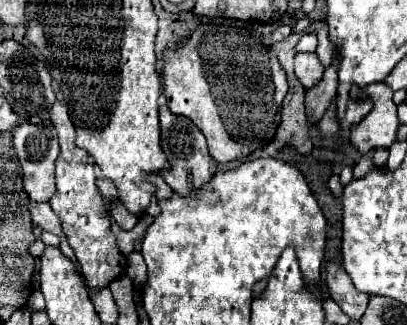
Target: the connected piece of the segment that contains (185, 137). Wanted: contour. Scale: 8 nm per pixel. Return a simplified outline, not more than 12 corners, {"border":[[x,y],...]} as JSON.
{"border":[[159,108],[161,176],[179,196],[211,180],[205,136],[185,116]]}

